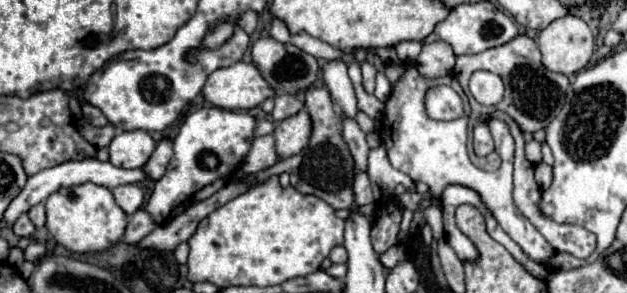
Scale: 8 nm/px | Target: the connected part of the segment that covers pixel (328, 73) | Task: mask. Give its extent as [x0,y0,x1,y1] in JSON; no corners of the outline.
[323,60,357,116]

